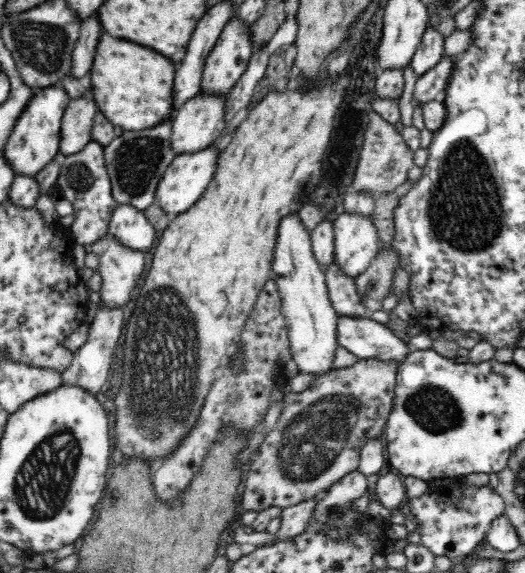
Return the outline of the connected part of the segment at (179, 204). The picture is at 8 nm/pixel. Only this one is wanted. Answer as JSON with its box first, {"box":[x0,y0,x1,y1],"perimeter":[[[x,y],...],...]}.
{"box":[155,146,219,218],"perimeter":[[[210,146],[193,154],[177,155],[171,161],[159,180],[155,193],[155,202],[163,209],[163,212],[175,218],[177,215],[186,213],[201,198],[215,174],[219,154],[214,146]]]}

